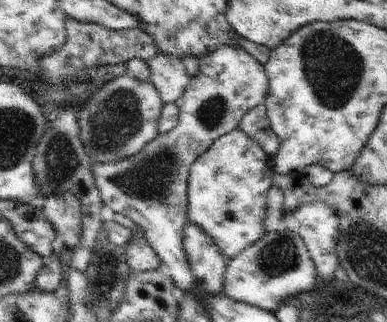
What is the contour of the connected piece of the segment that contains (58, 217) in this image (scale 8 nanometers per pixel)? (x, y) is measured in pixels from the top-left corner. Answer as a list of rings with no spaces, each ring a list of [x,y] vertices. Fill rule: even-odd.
[[[76,195],[49,196],[42,207],[46,219],[62,235],[66,247],[74,251],[79,244],[83,216]]]

